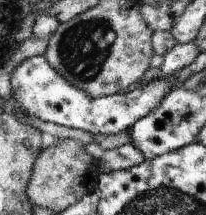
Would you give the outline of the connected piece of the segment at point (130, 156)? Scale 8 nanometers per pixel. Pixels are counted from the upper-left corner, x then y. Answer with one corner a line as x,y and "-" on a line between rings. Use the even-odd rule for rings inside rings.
92,142
84,145
84,149
96,161
103,160
105,162
105,171
128,170
128,168
134,168
144,161
142,152
130,143
114,149
103,150
97,143

